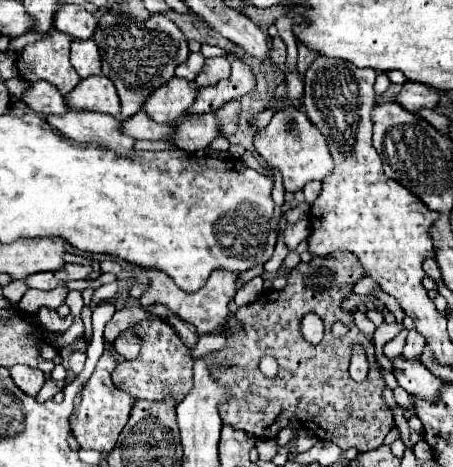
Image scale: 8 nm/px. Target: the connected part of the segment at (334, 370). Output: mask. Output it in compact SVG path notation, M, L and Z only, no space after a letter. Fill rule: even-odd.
M336 251L336 255L328 255L328 259L312 257L310 263L300 263L290 271L286 287L270 305L258 305L258 301L254 301L230 317L226 325L228 345L216 355L216 359L222 359L230 367L222 373L212 373L232 391L232 397L220 407L224 423L262 439L274 439L278 431L296 417L318 439L328 439L342 449L356 447L358 451L370 451L382 445L394 425L392 409L382 397L386 383L376 365L374 347L370 347L370 341L354 325L352 311L342 309L342 301L352 295L352 287L362 277L364 267L360 267L360 261L350 251ZM306 313L316 313L324 321L324 339L318 345L310 345L302 337L300 323ZM334 321L344 321L350 327L346 337L336 339L330 333ZM354 343L366 347L370 363L368 377L362 383L348 375L350 349ZM262 355L276 357L280 371L274 379L266 379L260 373L258 361Z

